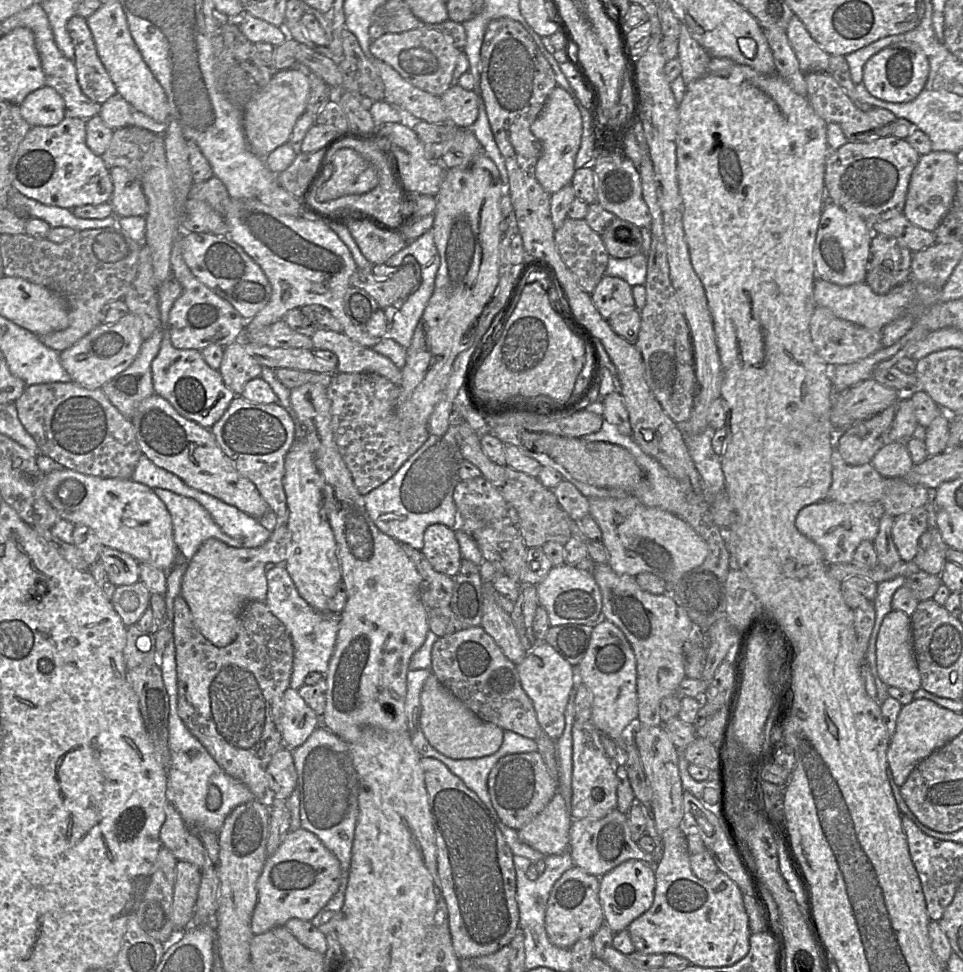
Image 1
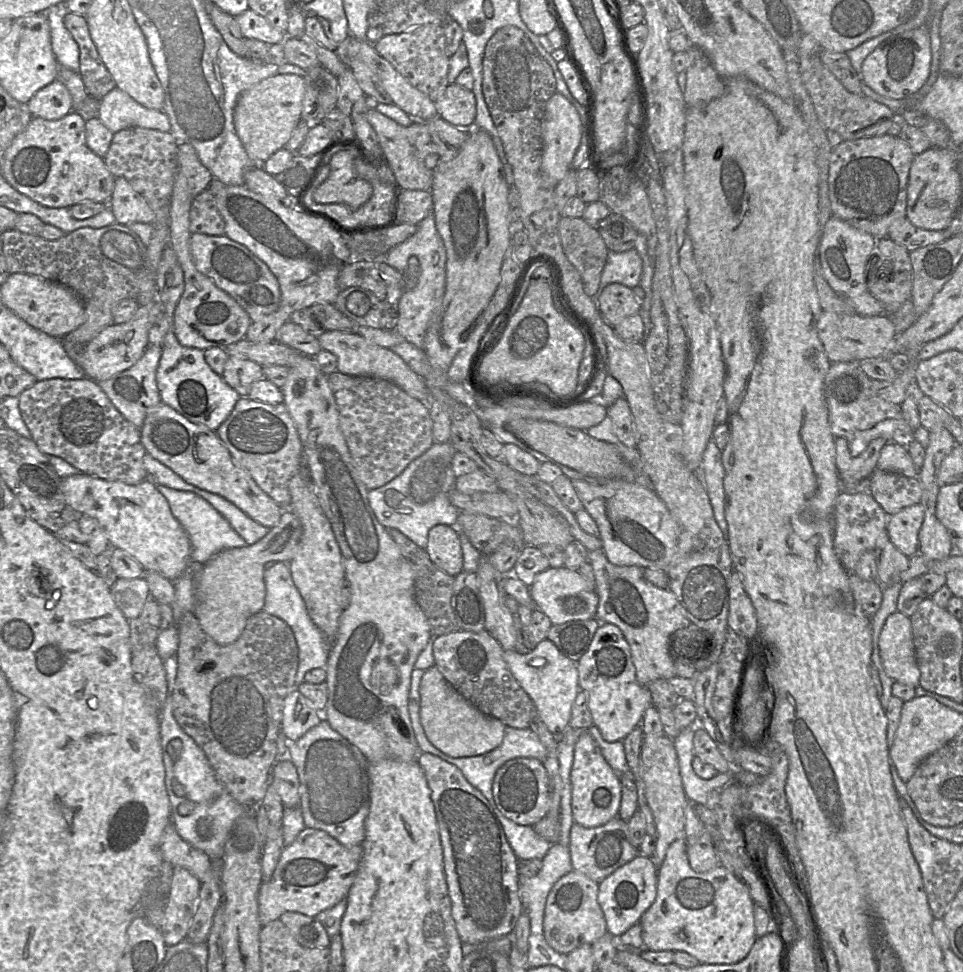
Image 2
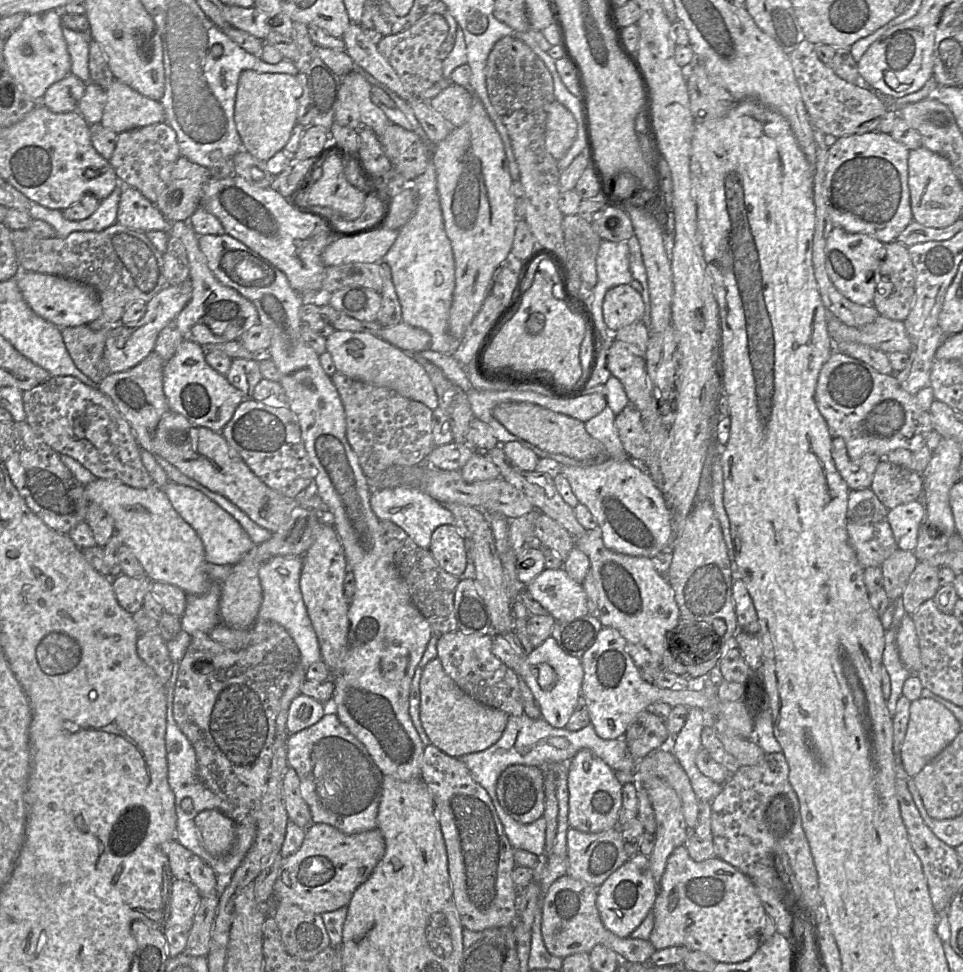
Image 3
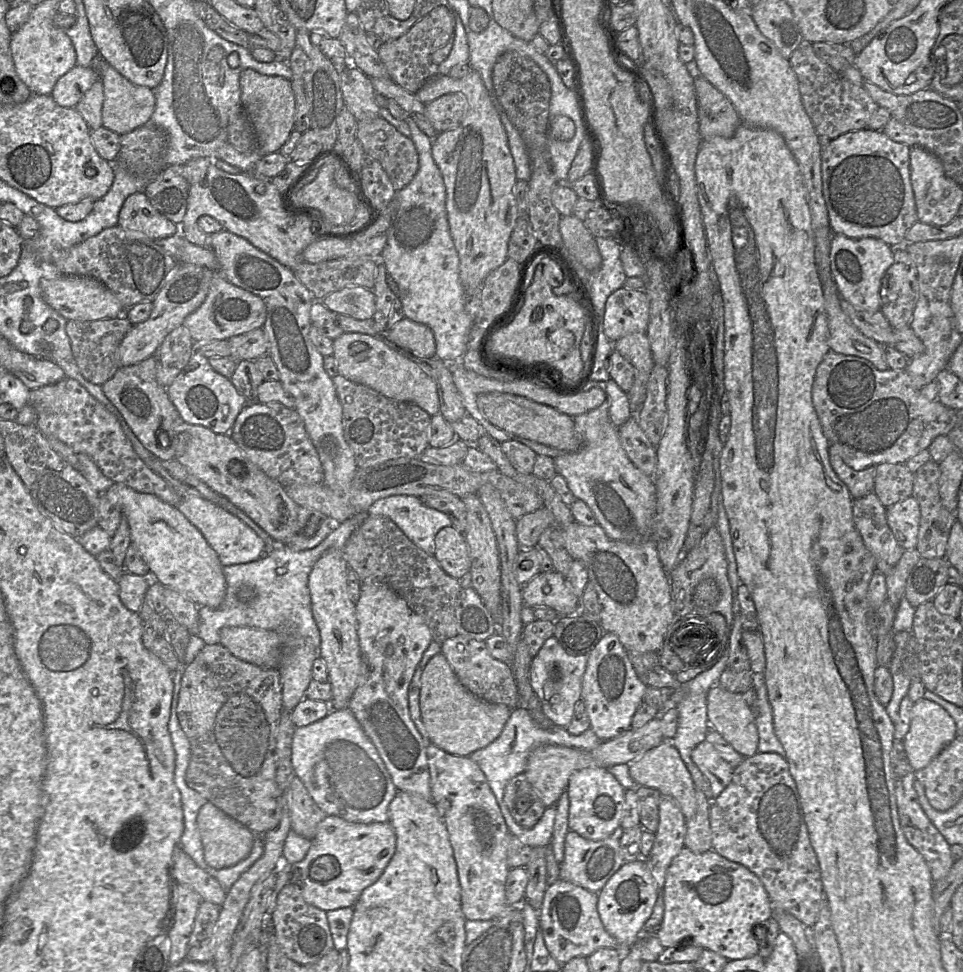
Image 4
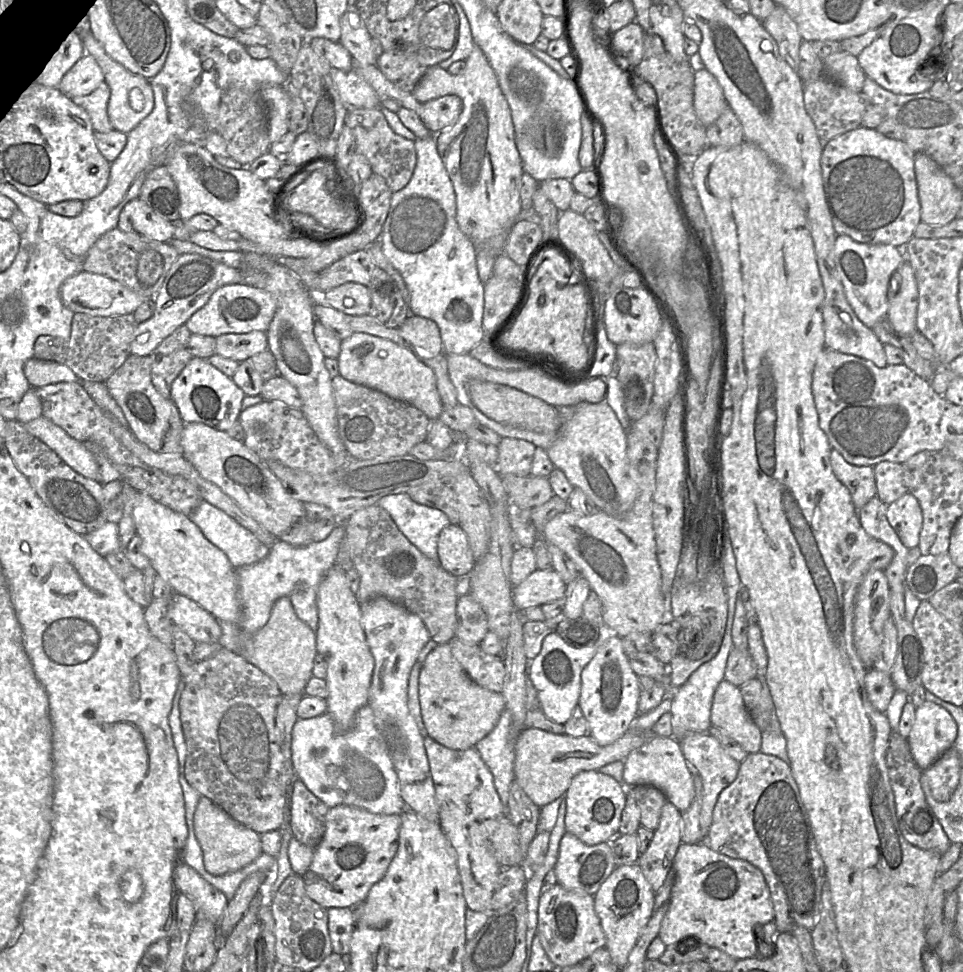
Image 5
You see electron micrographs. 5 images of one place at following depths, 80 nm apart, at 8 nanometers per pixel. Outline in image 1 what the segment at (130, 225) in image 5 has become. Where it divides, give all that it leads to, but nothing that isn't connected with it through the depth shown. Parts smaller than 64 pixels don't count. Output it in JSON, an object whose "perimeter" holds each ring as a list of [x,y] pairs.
{"perimeter":[[[123,167],[110,169],[113,193],[109,203],[117,217],[145,217],[148,204],[141,181]]]}

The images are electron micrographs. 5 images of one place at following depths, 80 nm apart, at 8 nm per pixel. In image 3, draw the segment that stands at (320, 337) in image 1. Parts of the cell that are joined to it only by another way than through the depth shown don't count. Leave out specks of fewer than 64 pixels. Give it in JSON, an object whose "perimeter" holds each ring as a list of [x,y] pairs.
{"perimeter":[[[335,330],[329,337],[326,338],[326,351],[332,356],[336,372],[353,380],[389,388],[405,398],[424,404],[432,411],[438,407],[438,397],[431,379],[425,372],[422,365],[413,358],[413,354],[406,353],[381,338],[368,333],[340,330]]]}

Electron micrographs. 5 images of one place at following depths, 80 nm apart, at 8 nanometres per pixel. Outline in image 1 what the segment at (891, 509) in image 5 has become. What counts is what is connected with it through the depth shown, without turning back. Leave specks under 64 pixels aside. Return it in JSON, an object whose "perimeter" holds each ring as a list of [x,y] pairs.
{"perimeter":[[[924,507],[894,517],[892,538],[901,560],[913,561],[918,543],[927,529],[927,512]]]}

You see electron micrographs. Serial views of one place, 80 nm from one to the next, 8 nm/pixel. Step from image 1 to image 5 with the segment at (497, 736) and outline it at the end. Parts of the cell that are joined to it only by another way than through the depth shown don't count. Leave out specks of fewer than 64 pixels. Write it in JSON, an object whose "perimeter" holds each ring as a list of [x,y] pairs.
{"perimeter":[[[449,643],[435,647],[426,657],[419,677],[419,701],[427,734],[437,743],[466,750],[487,736],[506,709],[501,693],[476,684],[452,655]]]}

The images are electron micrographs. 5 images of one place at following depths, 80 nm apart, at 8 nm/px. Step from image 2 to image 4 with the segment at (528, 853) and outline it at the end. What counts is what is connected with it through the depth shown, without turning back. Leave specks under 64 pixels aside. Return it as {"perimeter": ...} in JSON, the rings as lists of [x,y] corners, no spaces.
{"perimeter":[[[499,801],[497,803],[511,835],[531,848],[550,845],[556,817],[555,806],[546,808],[537,824],[527,829],[515,822],[506,805],[501,805]]]}

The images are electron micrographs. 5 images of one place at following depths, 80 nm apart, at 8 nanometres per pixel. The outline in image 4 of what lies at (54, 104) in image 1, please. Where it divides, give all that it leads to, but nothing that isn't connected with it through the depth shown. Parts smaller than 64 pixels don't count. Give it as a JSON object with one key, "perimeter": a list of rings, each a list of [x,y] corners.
{"perimeter":[[[76,65],[58,79],[50,95],[58,105],[74,108],[99,79],[99,74],[93,66]]]}

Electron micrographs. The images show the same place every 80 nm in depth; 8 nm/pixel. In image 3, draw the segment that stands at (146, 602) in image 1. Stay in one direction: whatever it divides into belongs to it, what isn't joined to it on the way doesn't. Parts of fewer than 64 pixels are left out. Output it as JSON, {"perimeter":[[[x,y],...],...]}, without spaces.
{"perimeter":[[[120,573],[112,577],[112,586],[118,603],[130,614],[143,607],[144,597],[150,591],[152,580],[146,575],[130,577]]]}

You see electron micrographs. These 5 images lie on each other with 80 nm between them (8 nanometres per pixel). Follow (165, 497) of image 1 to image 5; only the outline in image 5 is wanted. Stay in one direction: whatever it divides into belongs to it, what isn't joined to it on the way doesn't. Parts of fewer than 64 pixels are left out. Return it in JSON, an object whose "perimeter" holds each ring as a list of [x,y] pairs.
{"perimeter":[[[202,501],[189,519],[207,540],[227,555],[235,569],[259,561],[257,550],[264,544],[224,511]]]}

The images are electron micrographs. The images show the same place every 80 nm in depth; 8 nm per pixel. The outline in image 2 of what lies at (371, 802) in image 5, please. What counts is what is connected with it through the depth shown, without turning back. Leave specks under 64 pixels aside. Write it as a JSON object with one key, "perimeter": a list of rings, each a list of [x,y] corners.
{"perimeter":[[[322,720],[317,726],[310,729],[297,741],[290,742],[288,749],[287,758],[295,765],[298,772],[299,794],[301,798],[300,809],[302,811],[302,816],[306,828],[322,830],[346,847],[361,845],[365,838],[365,820],[369,814],[371,792],[371,780],[369,774],[370,762],[367,760],[365,755],[356,746],[351,744],[348,740],[336,732],[326,720]]]}

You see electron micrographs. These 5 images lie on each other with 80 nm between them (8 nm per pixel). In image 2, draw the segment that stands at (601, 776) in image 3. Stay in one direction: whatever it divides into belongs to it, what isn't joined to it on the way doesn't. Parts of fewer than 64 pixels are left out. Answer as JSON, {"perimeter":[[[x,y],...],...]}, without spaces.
{"perimeter":[[[580,731],[575,744],[570,780],[574,823],[593,828],[618,817],[621,802],[620,775],[606,762],[598,744],[587,731]]]}

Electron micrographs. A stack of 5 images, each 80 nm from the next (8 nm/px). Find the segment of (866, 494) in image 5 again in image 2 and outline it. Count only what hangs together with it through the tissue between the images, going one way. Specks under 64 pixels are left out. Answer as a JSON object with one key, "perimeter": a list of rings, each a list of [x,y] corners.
{"perimeter":[[[836,437],[835,460],[841,480],[846,483],[858,483],[870,478],[877,469],[880,452],[886,443],[888,441],[885,438],[876,438],[859,456],[854,457],[850,453],[847,439]]]}

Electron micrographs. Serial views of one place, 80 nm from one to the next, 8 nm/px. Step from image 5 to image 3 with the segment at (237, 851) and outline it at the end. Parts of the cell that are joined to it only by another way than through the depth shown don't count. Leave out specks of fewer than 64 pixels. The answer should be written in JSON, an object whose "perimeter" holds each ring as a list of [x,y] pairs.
{"perimeter":[[[204,810],[195,817],[204,848],[215,857],[226,855],[236,837],[236,822],[218,810]]]}

